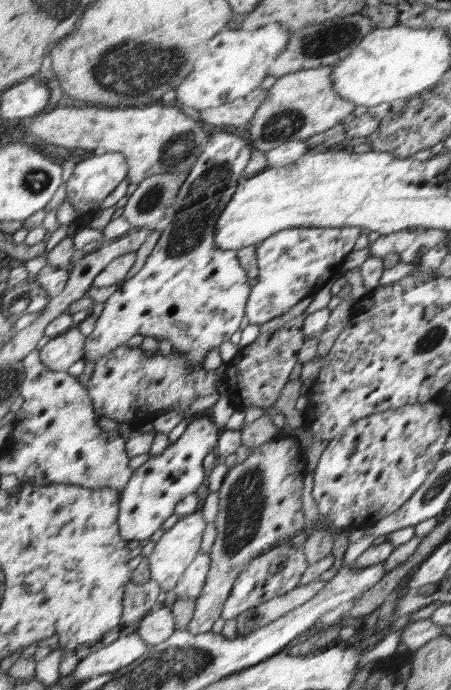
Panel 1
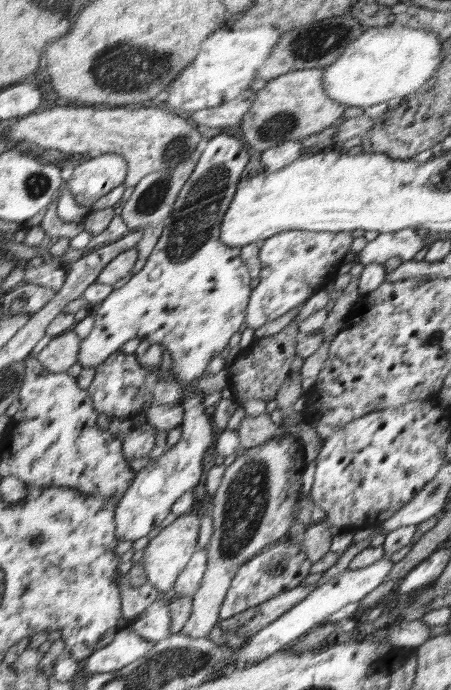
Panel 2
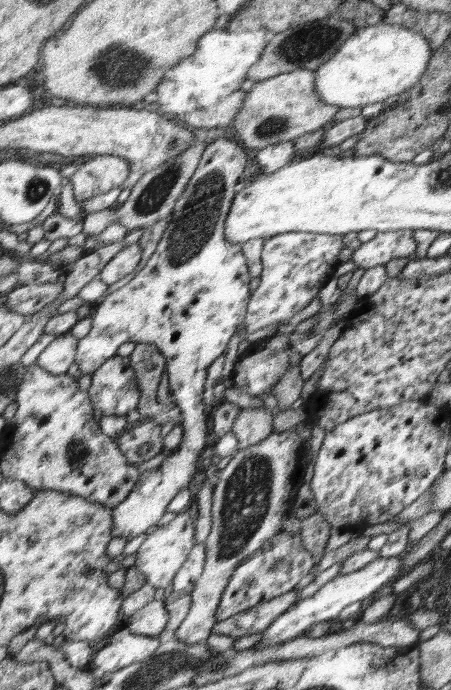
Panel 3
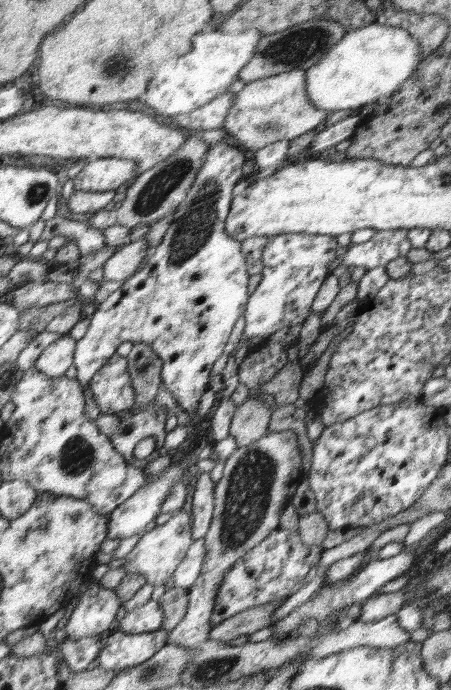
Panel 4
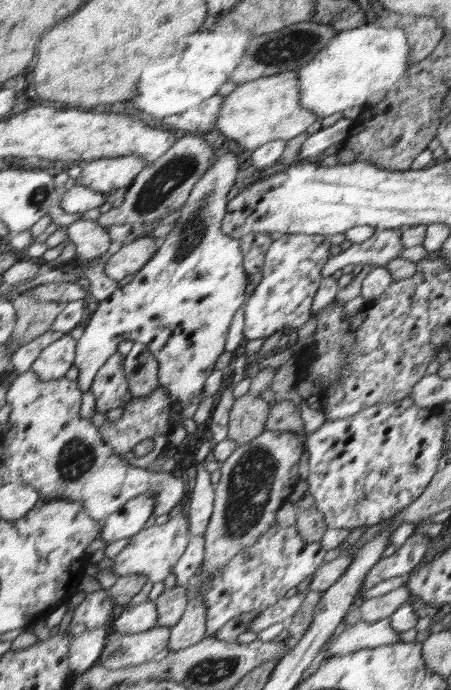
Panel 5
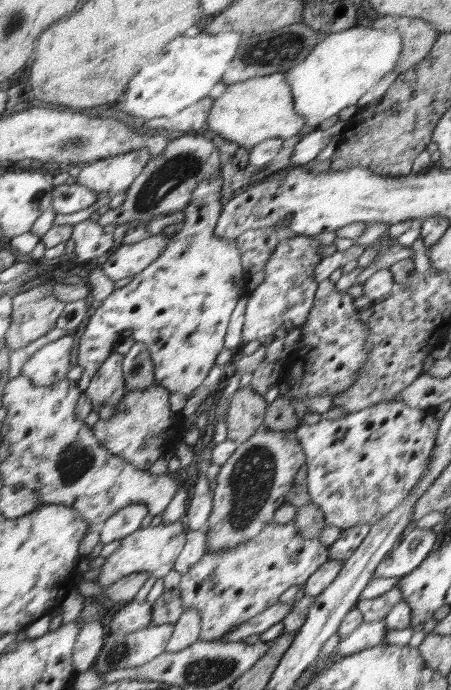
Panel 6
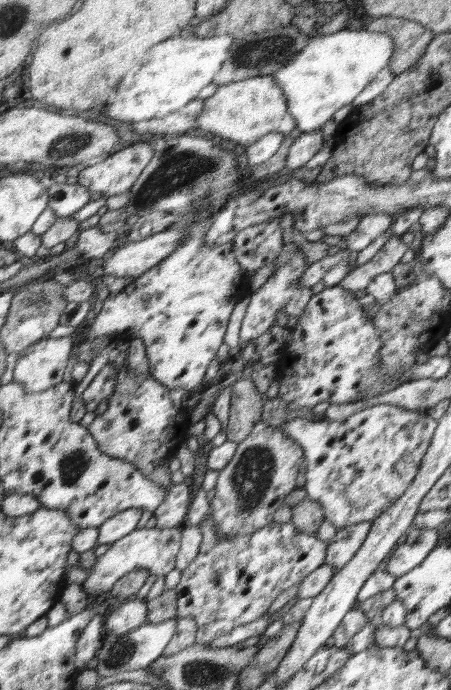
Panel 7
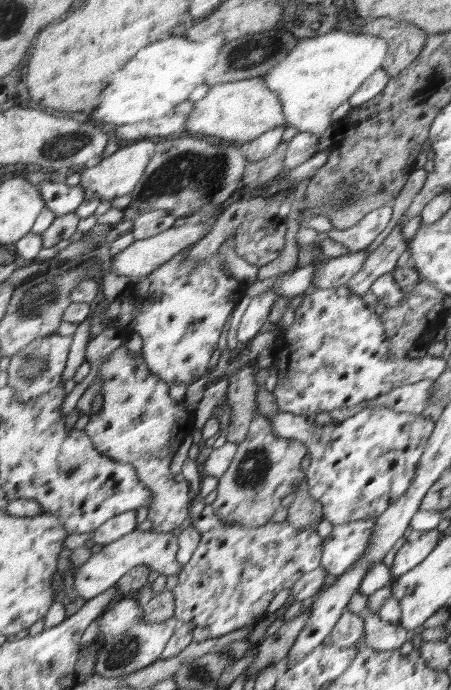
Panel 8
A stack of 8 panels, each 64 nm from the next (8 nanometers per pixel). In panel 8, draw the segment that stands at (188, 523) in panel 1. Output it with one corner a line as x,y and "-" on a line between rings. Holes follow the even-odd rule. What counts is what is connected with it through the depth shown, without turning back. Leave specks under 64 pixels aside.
138,531
129,532
122,538
107,544
100,552
90,556
82,566
75,569
74,590
85,600
99,597
104,590
116,586
131,569
138,565
146,565
152,571
159,572
164,576
179,574
183,566
178,561
178,531

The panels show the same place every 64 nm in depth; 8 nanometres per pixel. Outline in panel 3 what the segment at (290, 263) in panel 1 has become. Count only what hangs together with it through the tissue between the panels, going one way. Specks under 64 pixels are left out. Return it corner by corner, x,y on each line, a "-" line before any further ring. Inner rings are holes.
292,231
267,238
261,251
263,269
260,284
248,305
245,331
256,332
273,324
287,323
294,315
306,308
320,292
324,282
338,266
338,254
342,250
343,234
318,234

